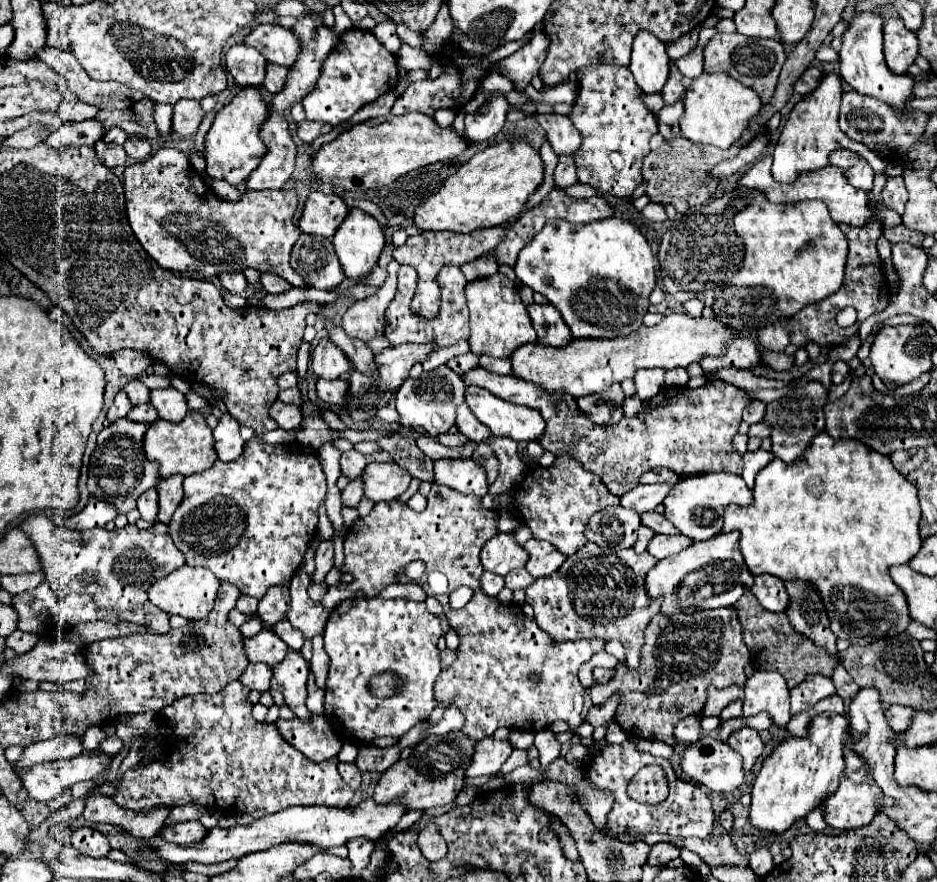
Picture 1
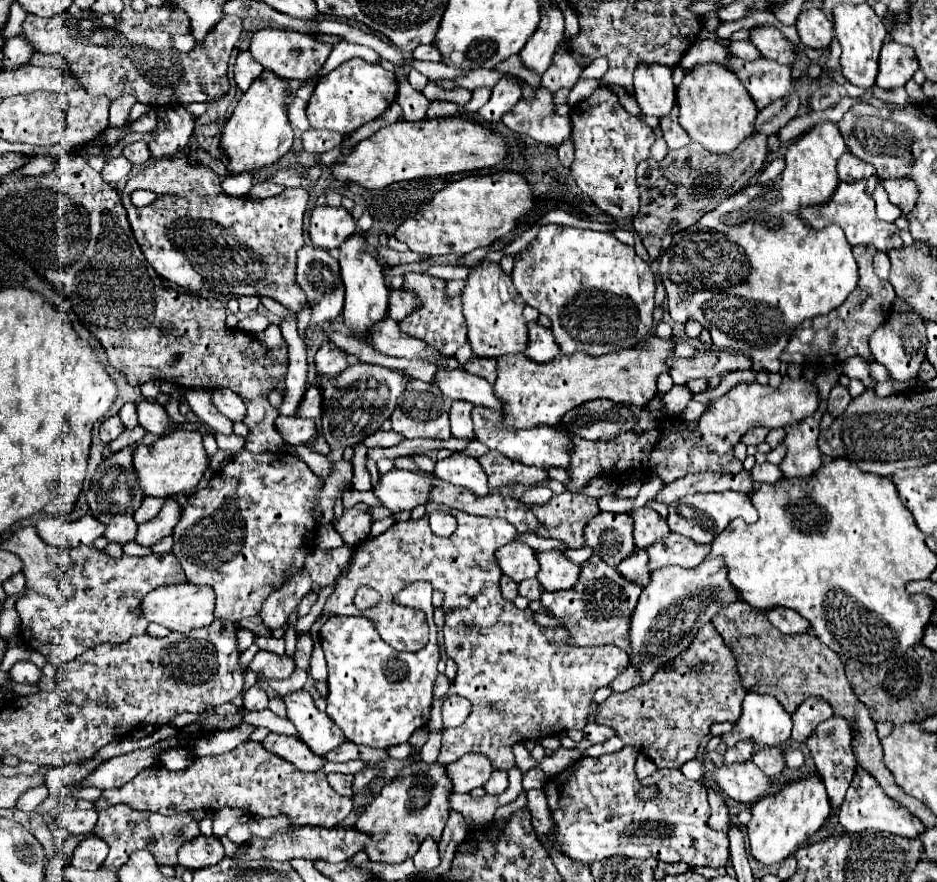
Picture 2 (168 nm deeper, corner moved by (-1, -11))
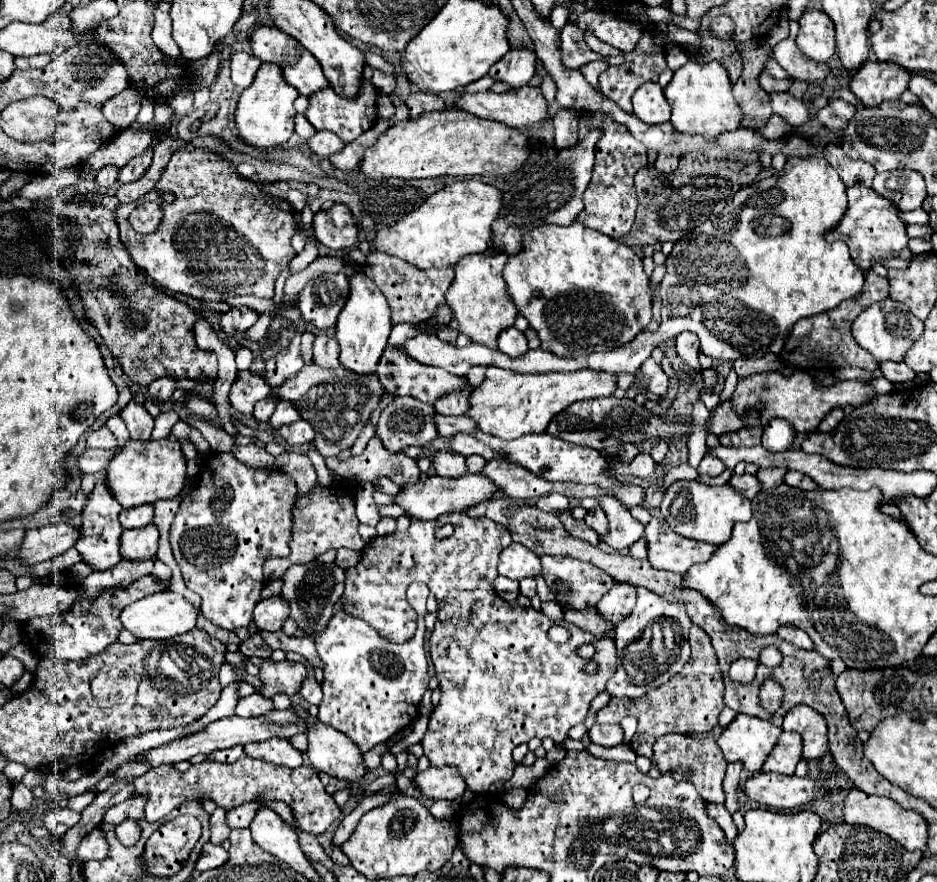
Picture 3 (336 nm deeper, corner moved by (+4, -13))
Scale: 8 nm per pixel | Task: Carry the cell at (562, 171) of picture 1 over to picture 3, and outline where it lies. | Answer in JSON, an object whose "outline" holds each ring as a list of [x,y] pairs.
{"outline":[[[559,110],[553,116],[555,124],[555,150],[563,150],[569,146],[575,146],[577,136],[577,112],[573,110]]]}

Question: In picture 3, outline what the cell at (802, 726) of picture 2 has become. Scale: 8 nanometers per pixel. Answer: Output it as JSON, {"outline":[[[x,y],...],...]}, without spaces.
{"outline":[[[799,704],[785,714],[783,730],[797,732],[803,738],[803,758],[805,760],[811,760],[811,758],[817,760],[829,752],[825,718],[817,710],[805,704]]]}

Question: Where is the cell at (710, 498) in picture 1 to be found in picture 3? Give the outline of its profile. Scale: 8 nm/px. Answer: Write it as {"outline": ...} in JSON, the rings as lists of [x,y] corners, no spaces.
{"outline":[[[681,480],[681,482],[671,484],[671,488],[667,490],[661,502],[661,514],[667,520],[669,528],[677,532],[679,536],[719,546],[731,536],[733,524],[751,520],[751,502],[745,500],[741,494],[737,494],[727,484],[725,486],[705,486],[695,480],[691,482]]]}

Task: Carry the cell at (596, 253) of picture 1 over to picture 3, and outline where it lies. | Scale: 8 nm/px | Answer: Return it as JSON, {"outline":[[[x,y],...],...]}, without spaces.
{"outline":[[[581,222],[571,226],[543,224],[527,232],[523,250],[509,256],[503,278],[507,282],[507,294],[515,302],[519,314],[537,330],[541,348],[551,350],[557,356],[585,356],[619,348],[643,332],[653,318],[649,278],[643,272],[641,256],[627,244],[597,230],[589,230]]]}

